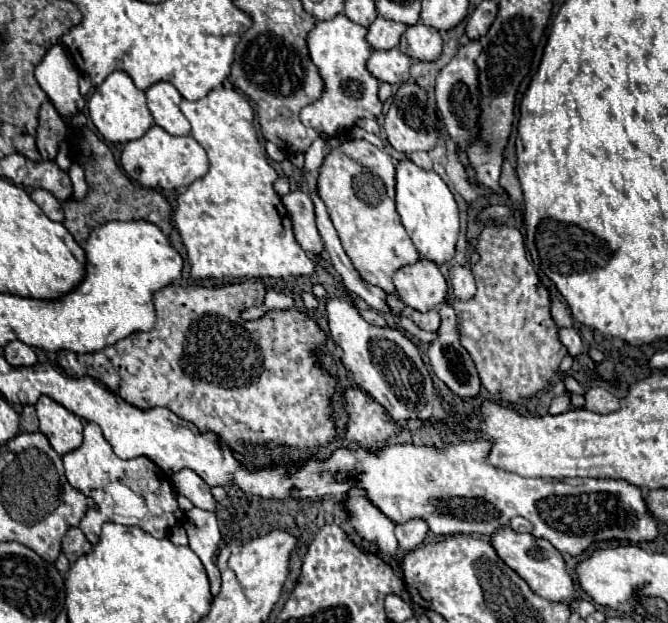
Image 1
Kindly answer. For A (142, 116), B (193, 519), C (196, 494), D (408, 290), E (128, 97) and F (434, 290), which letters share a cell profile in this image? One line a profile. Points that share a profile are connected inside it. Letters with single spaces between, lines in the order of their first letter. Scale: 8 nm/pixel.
A E
B
C
D F

